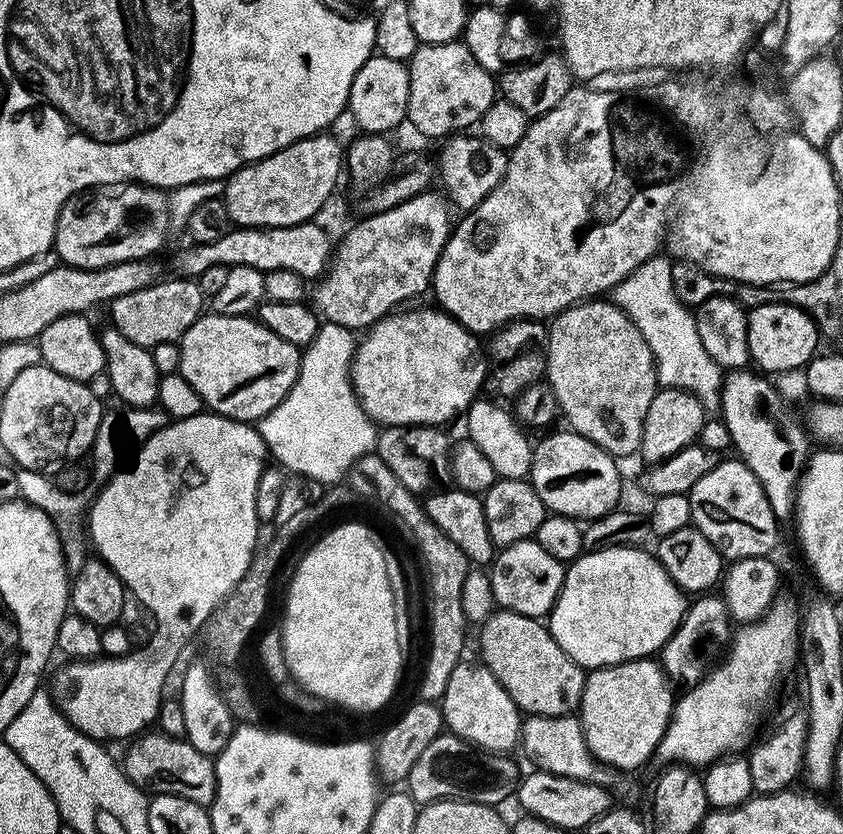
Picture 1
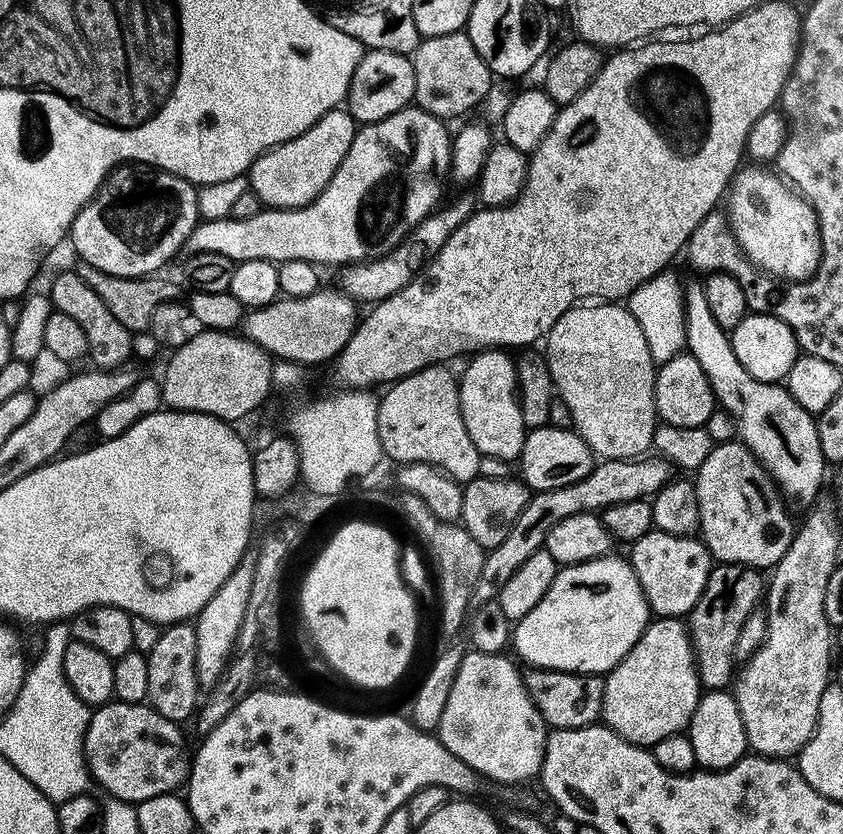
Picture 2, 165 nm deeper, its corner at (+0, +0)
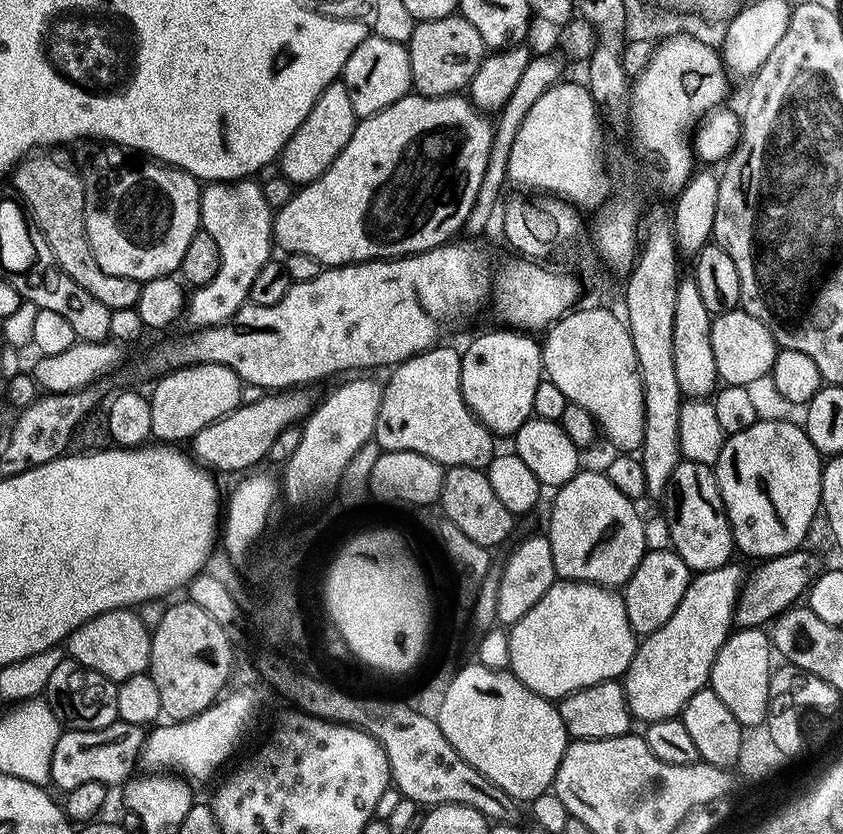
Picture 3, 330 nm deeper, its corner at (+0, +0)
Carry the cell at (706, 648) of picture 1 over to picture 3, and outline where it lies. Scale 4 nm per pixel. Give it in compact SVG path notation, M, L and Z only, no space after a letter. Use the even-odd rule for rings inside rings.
M797 550L781 556L765 559L753 572L747 573L736 602L735 623L740 628L759 628L780 616L786 609L793 607L796 600L805 595L816 577L822 571L820 560L812 552Z

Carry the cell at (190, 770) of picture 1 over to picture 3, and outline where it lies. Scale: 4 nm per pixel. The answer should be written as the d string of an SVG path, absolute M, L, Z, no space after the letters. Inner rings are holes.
M123 722L93 732L61 731L52 755L51 783L57 784L64 794L74 790L74 786L79 784L123 785L141 763L141 748L144 747L145 737L145 733L139 727Z

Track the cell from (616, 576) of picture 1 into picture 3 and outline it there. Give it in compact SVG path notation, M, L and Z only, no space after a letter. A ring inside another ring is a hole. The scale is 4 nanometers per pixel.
M557 579L538 603L518 623L511 625L508 632L508 668L531 692L559 702L571 692L581 692L603 680L623 677L637 647L638 637L630 626L630 618L626 618L624 597L619 591L604 588L601 584Z

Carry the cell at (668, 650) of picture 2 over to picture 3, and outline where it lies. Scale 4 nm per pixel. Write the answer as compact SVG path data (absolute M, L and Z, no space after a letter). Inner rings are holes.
M736 562L723 564L718 570L695 573L682 602L678 602L678 610L674 610L674 614L661 628L639 641L634 658L622 677L624 691L628 694L628 709L637 721L644 720L643 723L649 725L655 720L679 717L688 705L688 699L708 684L714 658L733 631L736 602L745 579L745 569L740 569Z

